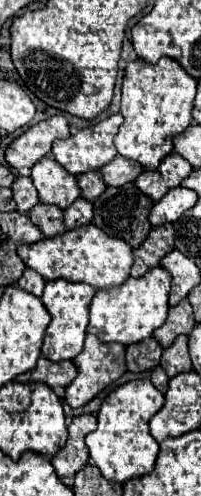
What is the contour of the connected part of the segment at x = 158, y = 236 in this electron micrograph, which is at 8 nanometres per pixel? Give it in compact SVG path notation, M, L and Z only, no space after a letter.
M165 223L163 227L153 227L149 237L133 251L135 263L131 267L131 277L141 277L149 269L159 267L159 261L175 249L175 235L173 225Z

